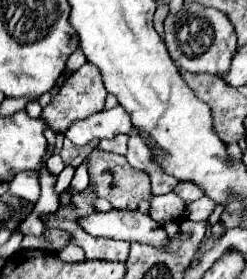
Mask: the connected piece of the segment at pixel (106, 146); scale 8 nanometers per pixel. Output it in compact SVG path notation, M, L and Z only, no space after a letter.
M116 136L114 140L102 140L98 144L98 150L108 150L108 152L116 152L116 154L126 154L126 146L128 146L128 136Z

